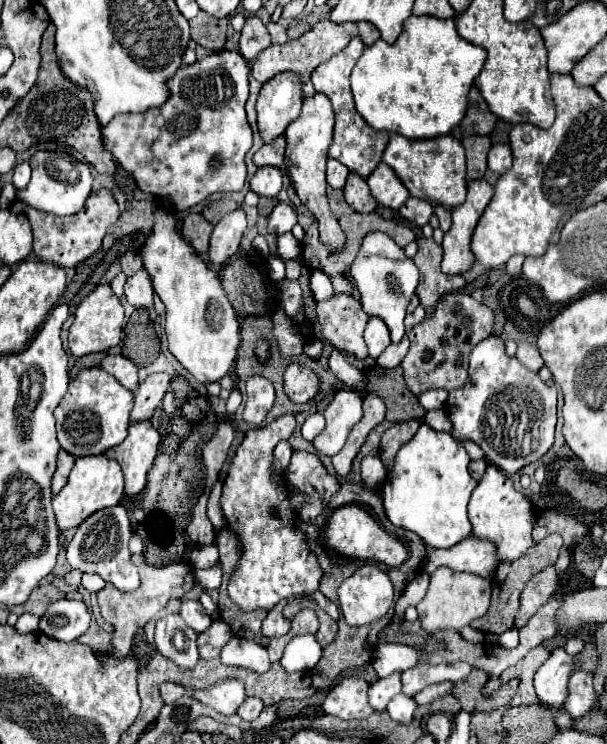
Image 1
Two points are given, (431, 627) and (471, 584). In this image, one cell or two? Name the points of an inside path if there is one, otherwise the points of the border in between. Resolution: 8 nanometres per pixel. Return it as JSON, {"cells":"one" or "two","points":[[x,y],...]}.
{"cells":"one","points":[[449,603]]}

